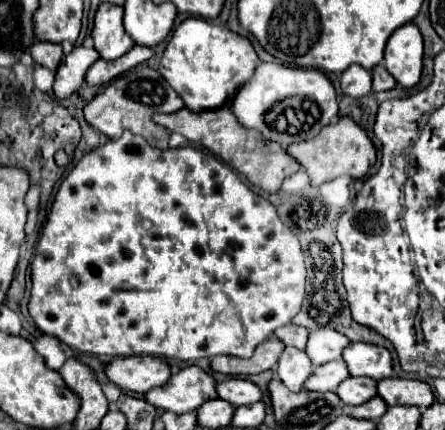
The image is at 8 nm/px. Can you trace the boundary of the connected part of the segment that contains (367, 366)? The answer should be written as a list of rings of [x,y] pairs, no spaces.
[[[350,343],[342,359],[348,365],[350,375],[354,377],[372,377],[376,381],[392,375],[392,355],[386,347],[370,345],[370,343]]]

